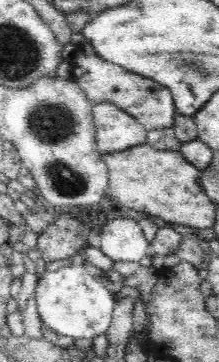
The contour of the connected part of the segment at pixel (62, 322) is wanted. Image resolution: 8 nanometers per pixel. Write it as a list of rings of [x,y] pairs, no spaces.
[[[77,264],[51,272],[40,269],[38,277],[35,300],[39,317],[49,329],[74,339],[92,339],[99,334],[105,336],[112,324],[116,300],[115,295],[105,288],[104,282],[99,282],[87,272],[87,268]]]

